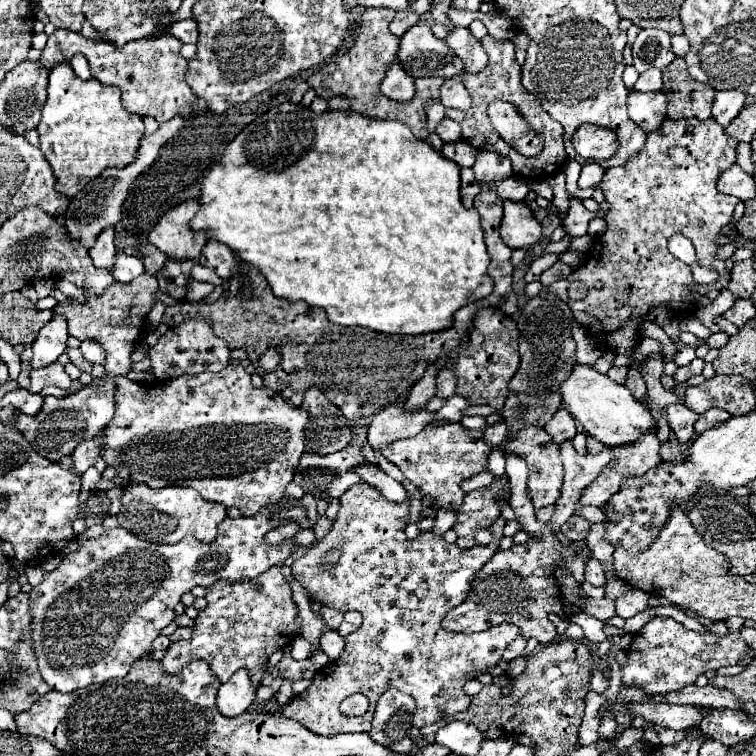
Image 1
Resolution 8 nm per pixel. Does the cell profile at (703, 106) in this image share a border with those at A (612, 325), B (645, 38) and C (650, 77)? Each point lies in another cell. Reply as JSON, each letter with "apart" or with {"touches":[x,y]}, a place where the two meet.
{"A":{"touches":[689,117]},"B":{"touches":[668,64]},"C":{"touches":[662,80]}}

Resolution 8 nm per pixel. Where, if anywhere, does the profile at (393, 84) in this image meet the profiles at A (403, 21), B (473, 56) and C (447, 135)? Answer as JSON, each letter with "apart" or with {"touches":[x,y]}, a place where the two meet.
{"A":"apart","B":"apart","C":"apart"}

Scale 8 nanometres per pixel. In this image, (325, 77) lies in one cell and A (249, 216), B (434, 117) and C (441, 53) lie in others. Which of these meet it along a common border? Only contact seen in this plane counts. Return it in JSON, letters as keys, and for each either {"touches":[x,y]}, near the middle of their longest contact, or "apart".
{"A":{"touches":[390,119]},"B":{"touches":[426,115]},"C":{"touches":[430,76]}}

